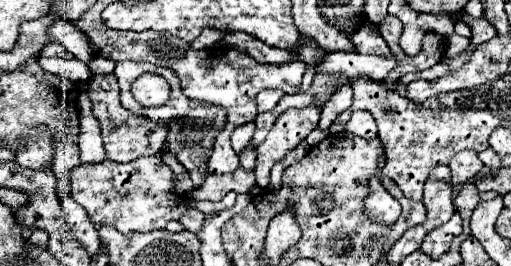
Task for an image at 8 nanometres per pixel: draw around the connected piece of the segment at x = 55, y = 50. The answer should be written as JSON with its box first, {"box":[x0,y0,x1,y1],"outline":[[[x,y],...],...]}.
{"box":[40,42,74,59],"outline":[[[56,42],[46,44],[46,46],[40,50],[40,54],[42,54],[42,56],[64,56],[65,59],[74,58],[74,56],[68,53],[68,50],[62,46],[62,44],[56,44]]]}

